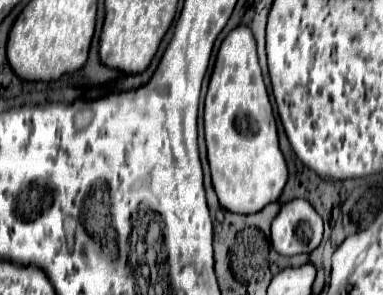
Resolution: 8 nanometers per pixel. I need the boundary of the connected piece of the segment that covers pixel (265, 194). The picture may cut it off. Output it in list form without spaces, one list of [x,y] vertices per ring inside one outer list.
[[[244,25],[230,31],[218,51],[206,95],[204,129],[212,185],[222,207],[250,215],[278,201],[288,181],[288,167],[278,147],[276,119],[256,57],[256,41]]]

